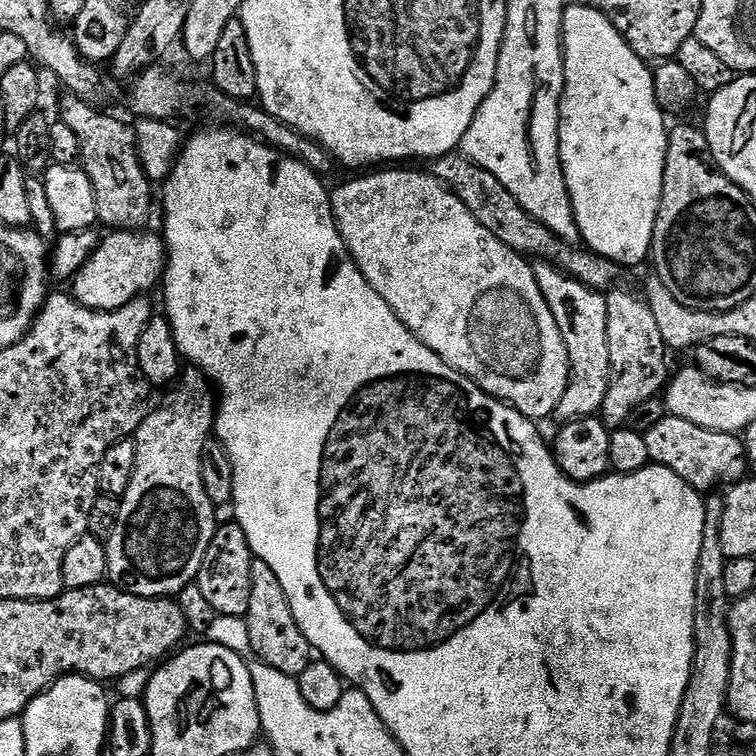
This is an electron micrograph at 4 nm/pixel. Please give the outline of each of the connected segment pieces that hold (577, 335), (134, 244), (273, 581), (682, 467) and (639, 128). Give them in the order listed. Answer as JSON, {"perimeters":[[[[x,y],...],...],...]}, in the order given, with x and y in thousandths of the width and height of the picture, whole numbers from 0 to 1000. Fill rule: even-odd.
{"perimeters":[[[[709,347],[704,349],[704,356],[712,373],[712,384],[717,384],[717,394],[722,394],[722,405],[728,405],[733,426],[738,426],[751,480],[746,520],[735,538],[734,554],[750,558],[790,549],[807,505],[807,452],[802,447],[803,390],[765,373],[731,349]]],[[[148,304],[134,316],[122,339],[108,352],[99,369],[94,372],[94,390],[102,402],[110,407],[122,407],[126,413],[149,413],[167,405],[187,389],[200,388],[200,381],[217,369],[217,351],[220,348],[220,324],[210,311],[197,304]]],[[[335,739],[331,749],[331,807],[325,819],[331,833],[333,866],[337,872],[352,876],[352,881],[362,886],[373,886],[373,892],[393,897],[399,892],[399,886],[405,886],[405,881],[413,878],[414,854],[389,817],[384,791],[378,780],[373,780],[368,759],[362,759],[362,754],[352,749],[352,743],[340,739]]],[[[880,548],[865,569],[852,573],[854,591],[864,615],[885,619],[914,646],[927,653],[940,652],[951,640],[967,643],[985,634],[989,607],[984,603],[984,585],[978,575],[950,569],[934,569],[907,558],[907,553]]],[[[762,5],[746,12],[746,122],[741,127],[741,213],[746,221],[746,234],[751,255],[759,272],[762,284],[762,298],[767,306],[767,316],[782,332],[794,339],[800,339],[804,344],[811,344],[817,352],[825,349],[847,349],[858,343],[862,332],[862,311],[865,299],[870,288],[873,276],[873,263],[876,262],[876,241],[878,239],[878,216],[881,214],[881,198],[884,197],[885,165],[878,165],[881,149],[874,143],[868,126],[865,124],[864,91],[853,81],[848,79],[839,66],[812,40],[812,34],[794,15],[792,9],[776,11],[772,5]]]]}

